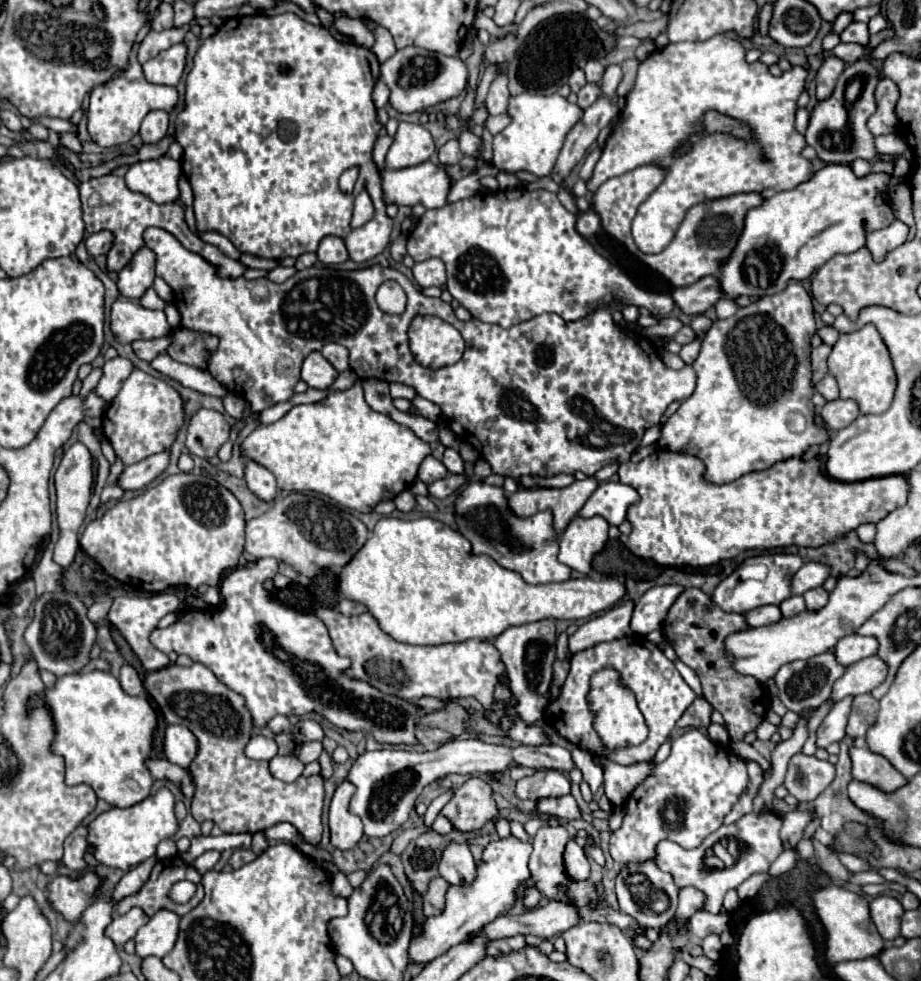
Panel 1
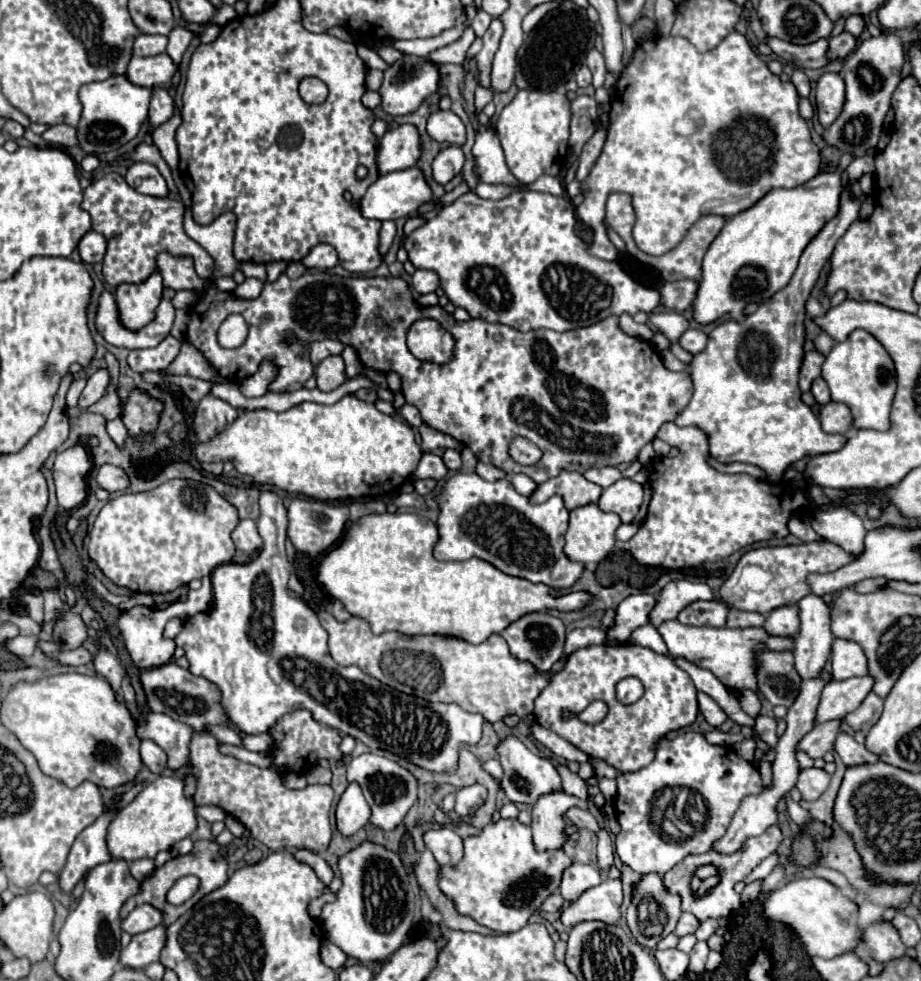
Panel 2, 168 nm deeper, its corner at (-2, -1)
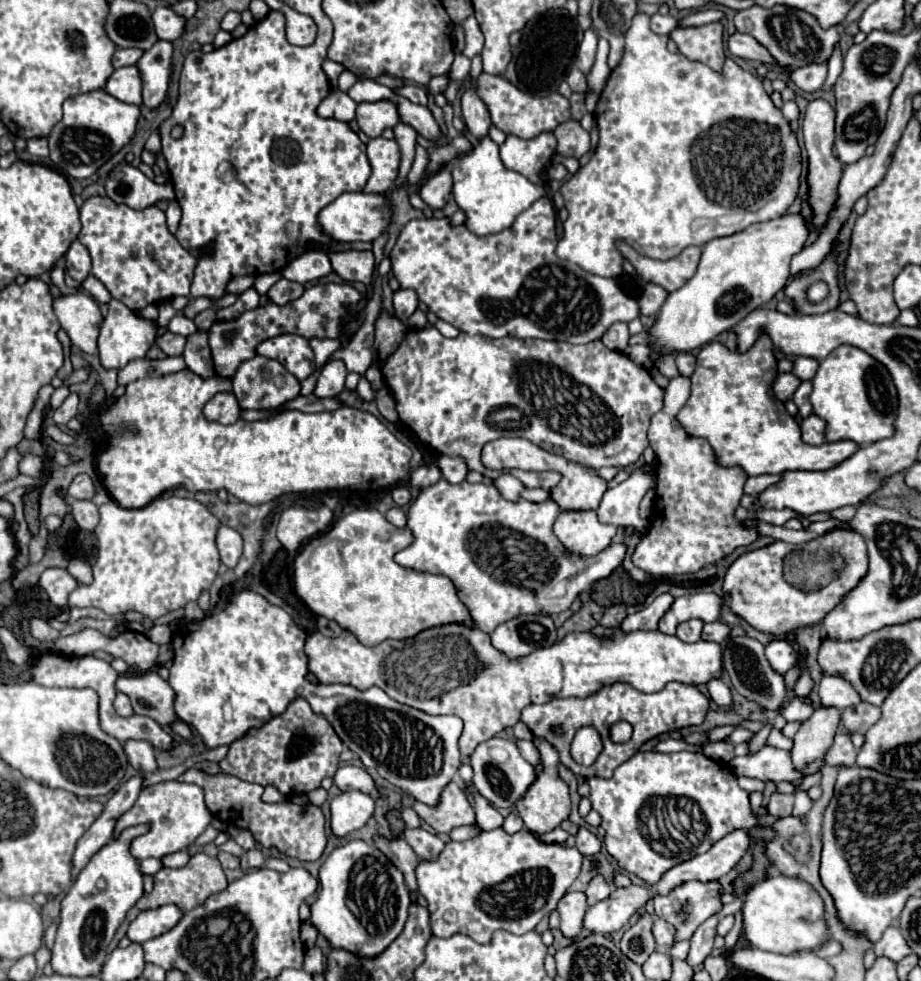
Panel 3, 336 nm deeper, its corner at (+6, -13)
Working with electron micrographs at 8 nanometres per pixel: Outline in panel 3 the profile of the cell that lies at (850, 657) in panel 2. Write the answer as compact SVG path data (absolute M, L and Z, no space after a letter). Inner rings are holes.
M824 675L820 681L818 693L820 693L822 705L826 707L846 709L848 705L860 703L860 695L856 693L856 689L852 689L852 685L844 681L844 677L836 677L836 675Z

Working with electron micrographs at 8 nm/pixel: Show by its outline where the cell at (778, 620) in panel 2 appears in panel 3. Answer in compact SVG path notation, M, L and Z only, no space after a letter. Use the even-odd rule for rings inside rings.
M776 637L776 639L772 639L772 641L766 645L766 659L768 659L770 665L774 667L774 671L778 671L778 673L784 675L788 669L794 667L796 653L794 653L794 649L790 647L788 641Z

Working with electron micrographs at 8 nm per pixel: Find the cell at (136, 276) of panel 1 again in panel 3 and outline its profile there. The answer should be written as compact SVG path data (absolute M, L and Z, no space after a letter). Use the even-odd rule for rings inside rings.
M112 299L108 309L108 315L104 317L104 323L100 327L100 339L98 339L98 349L100 349L100 361L108 369L122 369L128 361L140 359L148 353L148 349L156 341L156 327L154 321L140 317L136 311L128 309L122 301Z

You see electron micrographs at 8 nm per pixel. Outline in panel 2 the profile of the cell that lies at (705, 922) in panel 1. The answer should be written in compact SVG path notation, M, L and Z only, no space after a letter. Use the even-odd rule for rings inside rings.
M682 913L680 919L678 919L678 925L676 925L674 933L678 937L690 935L690 933L694 933L698 929L698 925L700 925L700 921L696 921L696 917L692 917L692 913Z

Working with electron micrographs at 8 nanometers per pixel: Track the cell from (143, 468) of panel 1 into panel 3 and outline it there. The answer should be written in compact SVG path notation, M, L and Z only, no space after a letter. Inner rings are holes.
M84 473L84 475L78 475L72 485L68 487L68 495L74 497L74 499L92 499L96 495L96 489L94 489L94 483L92 479Z

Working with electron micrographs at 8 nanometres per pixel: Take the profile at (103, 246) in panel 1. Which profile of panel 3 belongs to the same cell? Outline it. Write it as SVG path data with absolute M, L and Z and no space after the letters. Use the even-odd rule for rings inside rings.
M74 241L66 253L66 273L78 283L82 283L90 275L90 269L92 259L88 257L88 249L84 249L80 241Z

